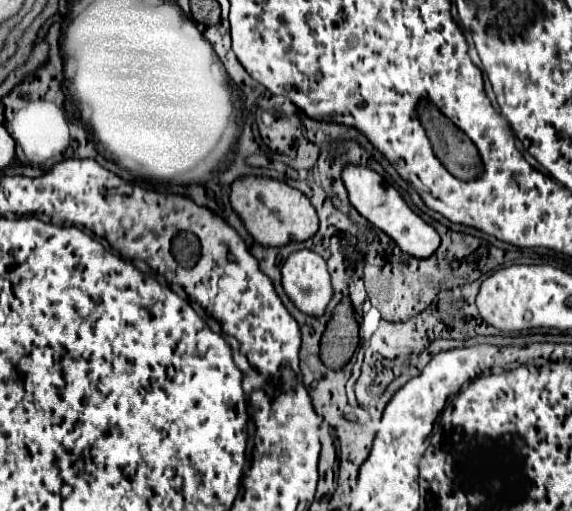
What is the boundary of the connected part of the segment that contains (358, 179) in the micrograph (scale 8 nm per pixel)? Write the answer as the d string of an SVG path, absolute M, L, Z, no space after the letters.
M347 164L343 168L343 184L347 188L349 200L351 204L379 230L383 230L385 234L389 234L397 246L417 258L427 258L431 256L437 248L439 248L439 234L435 232L435 228L431 224L427 224L423 218L419 218L403 200L403 196L393 188L393 186L385 186L381 174L377 174L373 168L369 166L357 166L357 164Z

